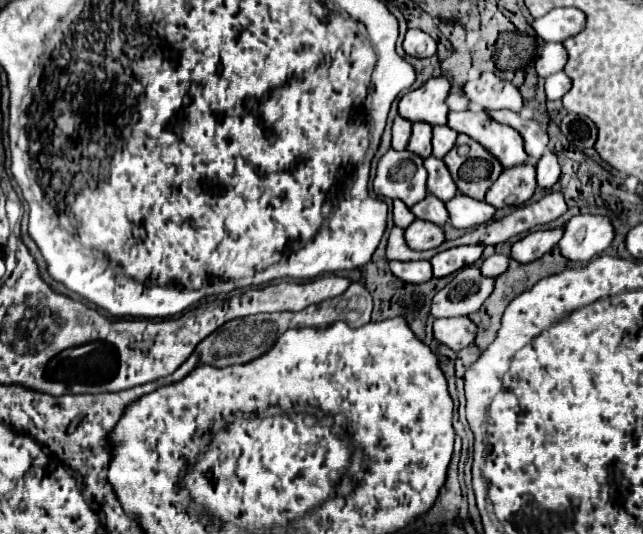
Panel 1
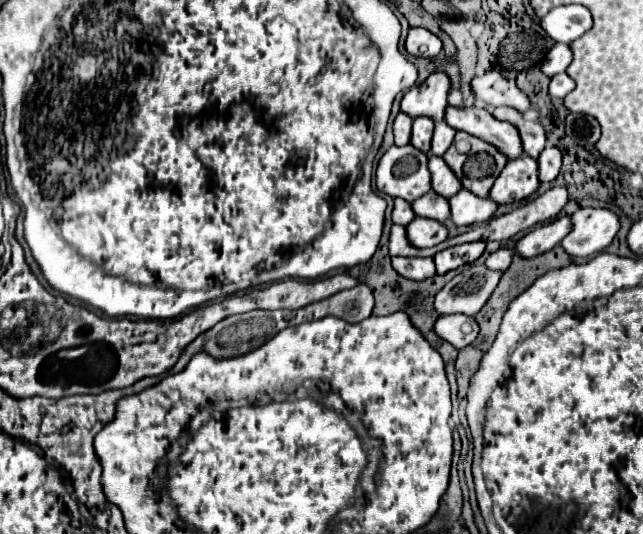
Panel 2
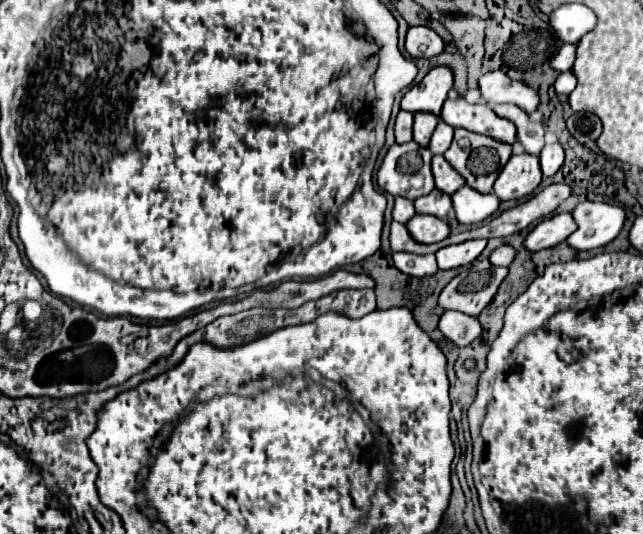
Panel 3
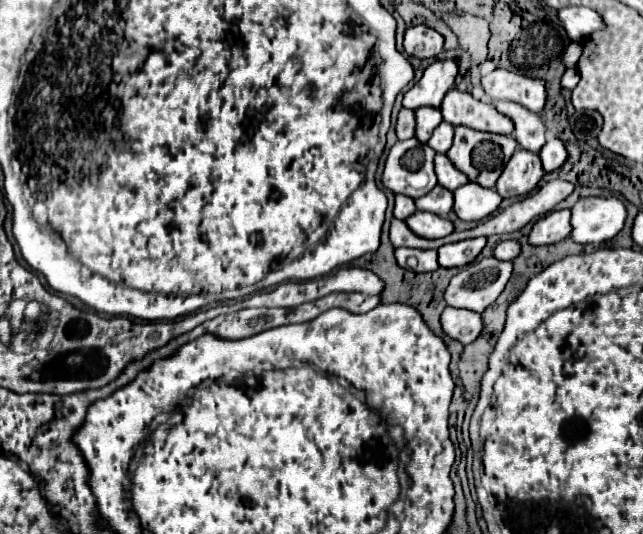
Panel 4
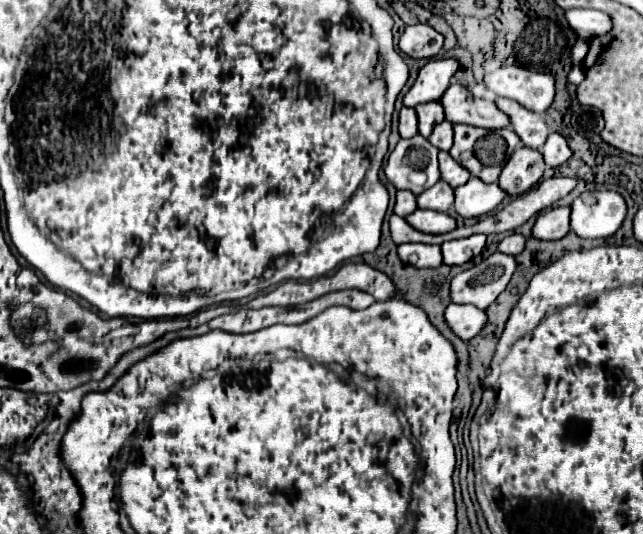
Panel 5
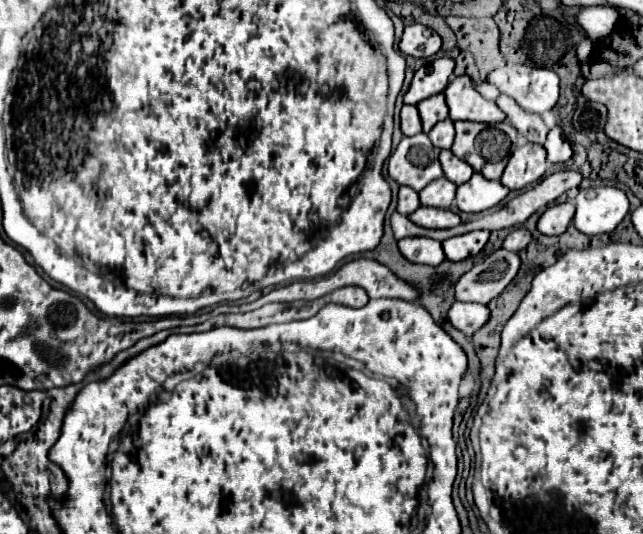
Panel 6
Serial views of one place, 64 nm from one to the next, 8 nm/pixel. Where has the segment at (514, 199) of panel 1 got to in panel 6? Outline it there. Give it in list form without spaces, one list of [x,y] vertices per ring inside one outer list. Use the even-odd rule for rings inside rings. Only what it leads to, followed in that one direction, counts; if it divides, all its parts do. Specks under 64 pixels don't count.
[[[524,144],[512,152],[500,182],[510,190],[522,190],[546,172],[546,150],[540,144]]]

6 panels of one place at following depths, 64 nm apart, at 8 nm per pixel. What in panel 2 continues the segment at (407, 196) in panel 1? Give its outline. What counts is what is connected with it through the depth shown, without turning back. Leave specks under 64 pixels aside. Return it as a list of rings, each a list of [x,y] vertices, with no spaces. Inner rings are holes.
[[[412,144],[392,146],[376,168],[376,188],[392,198],[400,196],[406,202],[414,202],[432,190],[428,154],[420,152]]]

